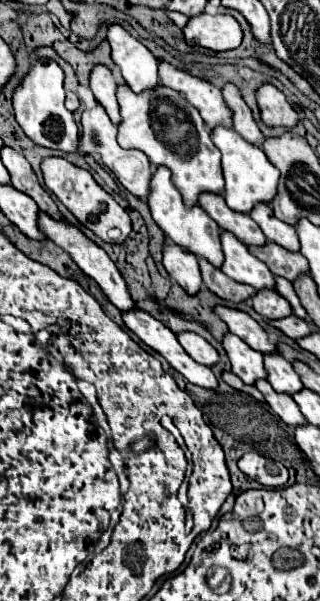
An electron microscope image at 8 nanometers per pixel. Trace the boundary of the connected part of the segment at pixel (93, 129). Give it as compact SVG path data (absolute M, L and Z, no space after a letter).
M97 104L91 110L85 110L81 116L81 136L79 136L79 148L81 154L99 154L103 166L115 174L115 178L139 200L147 202L147 196L151 192L151 164L147 156L139 150L123 150L117 142L117 126L109 120L107 112L101 104Z

